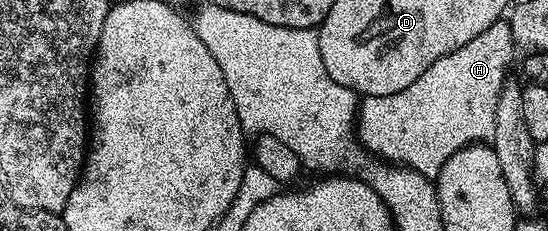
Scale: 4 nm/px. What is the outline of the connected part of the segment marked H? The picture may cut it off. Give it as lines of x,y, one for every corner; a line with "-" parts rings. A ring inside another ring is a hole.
501,20
490,24
486,32
474,36
470,44
434,60
434,64
430,64
430,68
426,68
426,72
422,72
414,84
410,84
410,88
394,92
394,96
364,98
359,103
358,117
354,123
361,147
385,163
404,166
407,170
435,179
442,166
460,149
473,143
483,143
494,136
499,93
510,74
508,65
512,62
512,53
517,53
517,50
511,21

